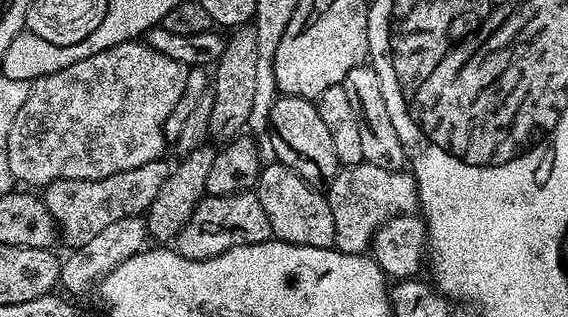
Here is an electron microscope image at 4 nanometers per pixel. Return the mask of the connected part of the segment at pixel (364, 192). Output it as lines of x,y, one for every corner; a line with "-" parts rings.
362,162
337,171
326,188
330,213
334,217
335,250
347,255
363,255
369,250
372,235
390,217
407,215
418,207
416,177
411,170
378,169

